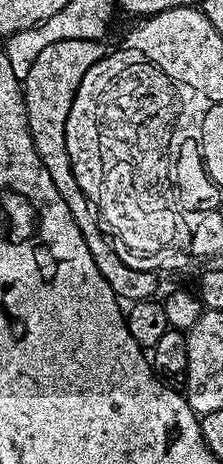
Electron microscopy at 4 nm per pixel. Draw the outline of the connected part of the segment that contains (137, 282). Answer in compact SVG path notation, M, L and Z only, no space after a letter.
M86 38L67 39L51 43L34 59L34 66L30 67L30 74L22 82L24 89L24 105L26 118L30 126L30 138L34 142L34 150L38 150L38 158L42 158L42 166L46 166L50 178L54 178L54 186L58 186L58 194L62 194L62 202L74 214L74 222L78 222L78 230L82 230L82 238L86 238L86 246L90 246L90 254L110 290L121 301L135 302L150 300L157 295L161 278L156 272L134 270L134 266L126 266L126 262L119 256L113 241L107 240L105 229L98 219L98 213L86 198L84 191L78 186L74 178L74 170L70 166L70 154L66 154L66 118L70 114L70 106L74 102L74 94L86 78L86 70L94 66L106 55L106 48L99 40Z

